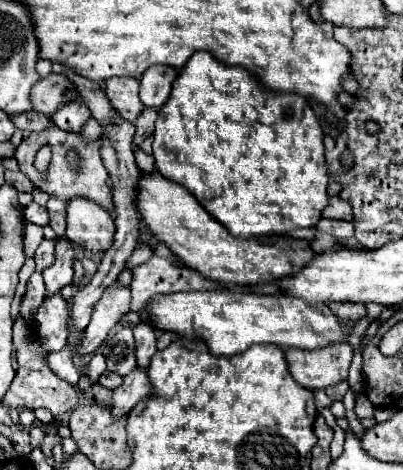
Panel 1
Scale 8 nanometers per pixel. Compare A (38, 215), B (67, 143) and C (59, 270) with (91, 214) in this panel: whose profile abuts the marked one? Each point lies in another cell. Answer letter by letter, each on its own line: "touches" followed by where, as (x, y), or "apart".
A: apart
B: touches (86, 199)
C: touches (70, 241)

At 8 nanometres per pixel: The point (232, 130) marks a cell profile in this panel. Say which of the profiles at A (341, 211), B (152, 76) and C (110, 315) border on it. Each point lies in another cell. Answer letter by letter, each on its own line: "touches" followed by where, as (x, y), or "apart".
A: touches (324, 208)
B: touches (170, 91)
C: apart

